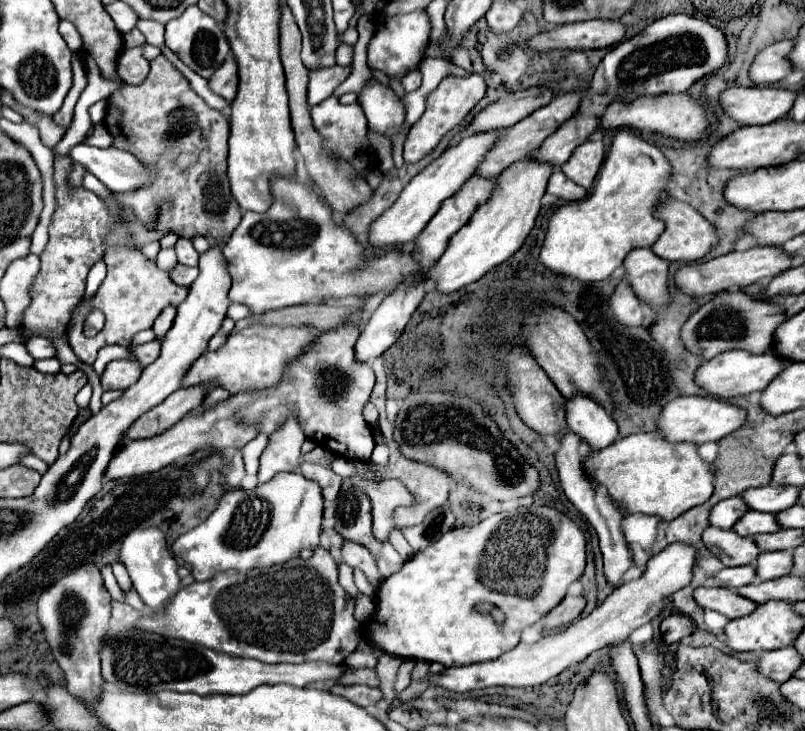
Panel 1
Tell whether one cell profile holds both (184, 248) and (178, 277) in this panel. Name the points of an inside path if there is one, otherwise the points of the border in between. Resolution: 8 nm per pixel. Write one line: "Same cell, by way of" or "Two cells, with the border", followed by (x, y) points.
Two cells, with the border (178, 262), (179, 264), (189, 267), (198, 266)

